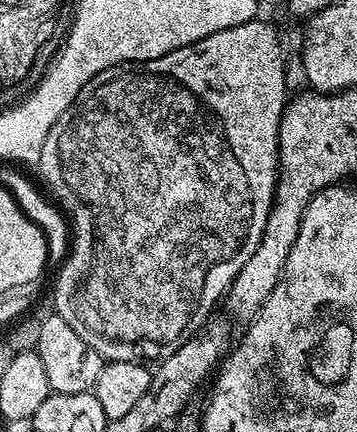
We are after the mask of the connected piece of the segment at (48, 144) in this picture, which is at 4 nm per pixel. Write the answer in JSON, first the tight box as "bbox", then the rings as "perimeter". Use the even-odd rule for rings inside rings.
{"bbox":[37,20,288,363],"perimeter":[[[256,20],[225,28],[221,32],[204,33],[201,40],[148,62],[125,62],[122,66],[105,68],[83,85],[73,104],[69,104],[57,124],[53,124],[49,136],[45,136],[37,169],[43,173],[44,184],[59,197],[58,205],[69,215],[69,226],[73,231],[69,253],[58,267],[53,310],[104,360],[158,363],[176,352],[184,339],[195,333],[200,323],[212,317],[211,309],[215,301],[226,295],[231,281],[239,275],[245,260],[253,256],[263,235],[265,220],[271,211],[271,199],[275,197],[275,179],[279,169],[279,125],[283,107],[288,101],[287,74],[283,71],[279,34],[269,23]]]}

